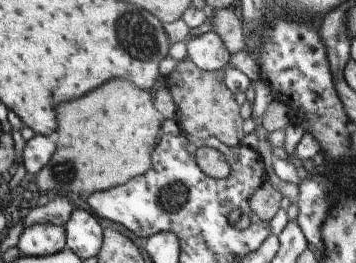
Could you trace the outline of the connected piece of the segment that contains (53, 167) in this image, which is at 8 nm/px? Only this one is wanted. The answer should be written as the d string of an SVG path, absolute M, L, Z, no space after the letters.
M121 79L107 81L75 101L61 103L57 107L57 149L52 153L46 166L28 179L27 184L37 194L50 195L58 191L60 195L65 195L67 191L70 191L87 197L90 194L122 185L135 175L146 173L151 166L149 155L153 152L161 134L162 118L151 103L151 95L147 93L147 90L137 89L129 81L121 81Z

